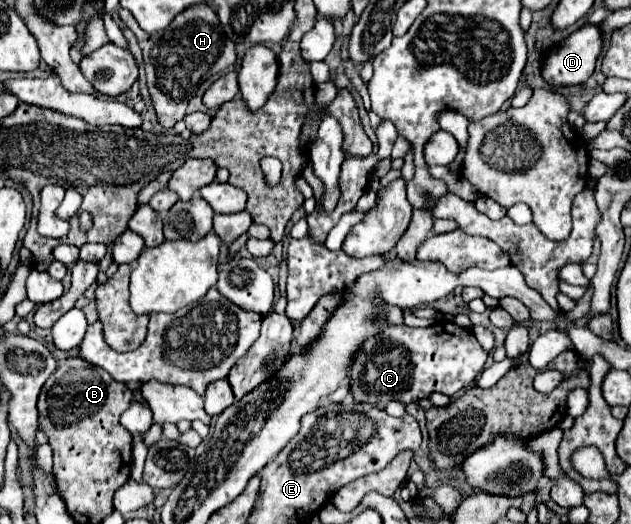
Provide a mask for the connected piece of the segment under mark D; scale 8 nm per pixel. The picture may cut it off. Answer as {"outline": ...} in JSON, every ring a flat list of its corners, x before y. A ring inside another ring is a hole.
{"outline":[[584,25,574,31,560,45,552,47,542,77,552,85,580,85,594,73,598,55,602,53,602,29,600,25]]}

